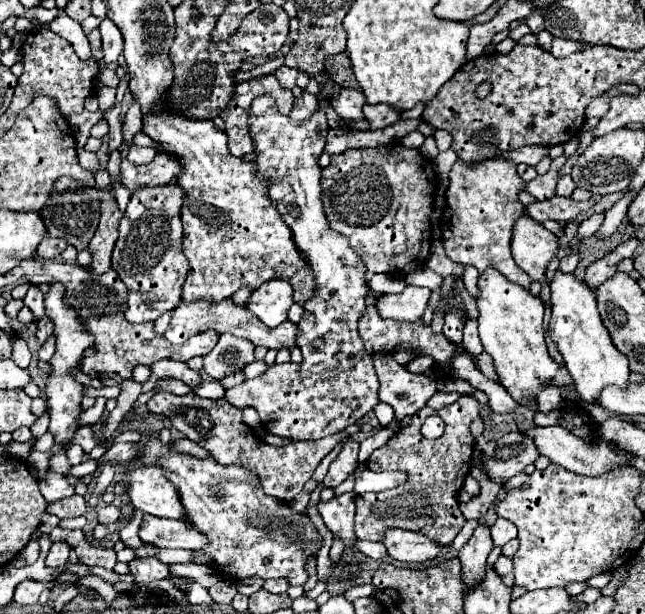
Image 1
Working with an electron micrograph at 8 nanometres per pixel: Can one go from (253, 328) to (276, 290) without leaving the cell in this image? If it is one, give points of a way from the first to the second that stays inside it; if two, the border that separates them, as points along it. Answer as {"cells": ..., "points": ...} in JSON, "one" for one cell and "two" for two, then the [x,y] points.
{"cells":"two","points":[[244,306],[271,329],[277,328],[281,323],[288,321]]}

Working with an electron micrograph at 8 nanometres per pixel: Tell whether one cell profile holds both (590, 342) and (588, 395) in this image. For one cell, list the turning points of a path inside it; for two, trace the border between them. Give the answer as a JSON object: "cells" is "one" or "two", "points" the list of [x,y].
{"cells":"one","points":[[594,369]]}

